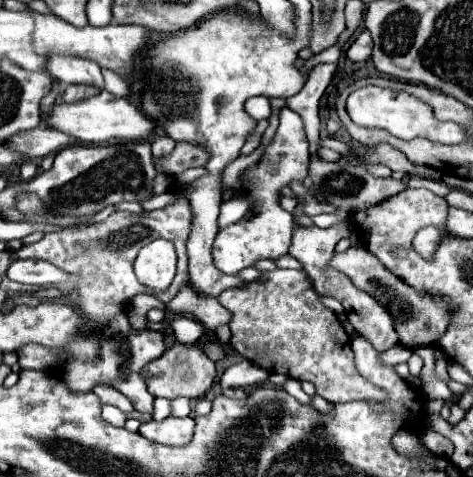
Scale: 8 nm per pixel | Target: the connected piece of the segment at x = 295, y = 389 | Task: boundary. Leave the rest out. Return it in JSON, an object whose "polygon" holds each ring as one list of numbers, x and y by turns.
{"polygon":[[288,378,283,388,293,397,295,397,301,404,310,404,311,397,308,396,301,388,300,381]]}

